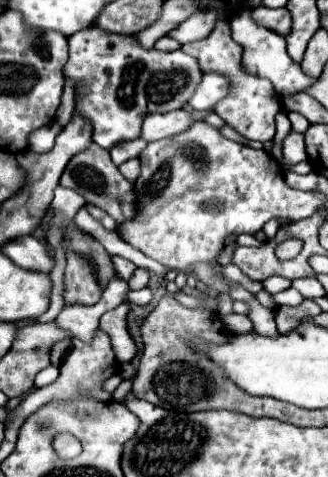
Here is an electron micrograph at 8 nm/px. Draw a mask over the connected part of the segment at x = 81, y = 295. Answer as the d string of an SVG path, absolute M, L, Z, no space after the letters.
M73 251L66 252L66 267L63 273L63 299L65 305L95 305L101 297L101 287L93 277L93 269L87 261Z

